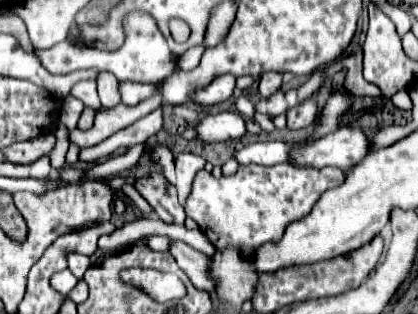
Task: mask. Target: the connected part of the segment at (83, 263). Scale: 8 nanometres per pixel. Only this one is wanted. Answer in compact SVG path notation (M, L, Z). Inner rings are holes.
M69 254L69 270L81 280L85 270L89 268L89 258L87 256L81 256L81 254Z

